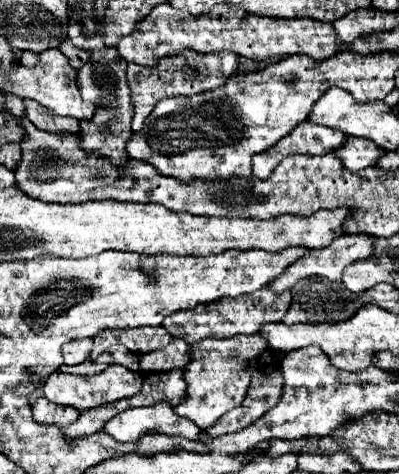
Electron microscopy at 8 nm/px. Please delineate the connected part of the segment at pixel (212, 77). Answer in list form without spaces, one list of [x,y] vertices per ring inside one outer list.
[[[183,50],[179,54],[167,56],[163,60],[159,60],[157,66],[153,68],[145,68],[145,66],[137,66],[137,64],[129,64],[127,66],[127,80],[129,80],[129,88],[131,88],[131,104],[133,104],[133,120],[131,120],[131,130],[139,132],[145,118],[151,114],[153,106],[167,98],[167,96],[189,96],[189,94],[199,94],[205,90],[213,90],[219,88],[221,84],[227,82],[227,78],[231,74],[237,72],[237,54],[197,54],[193,50]]]

